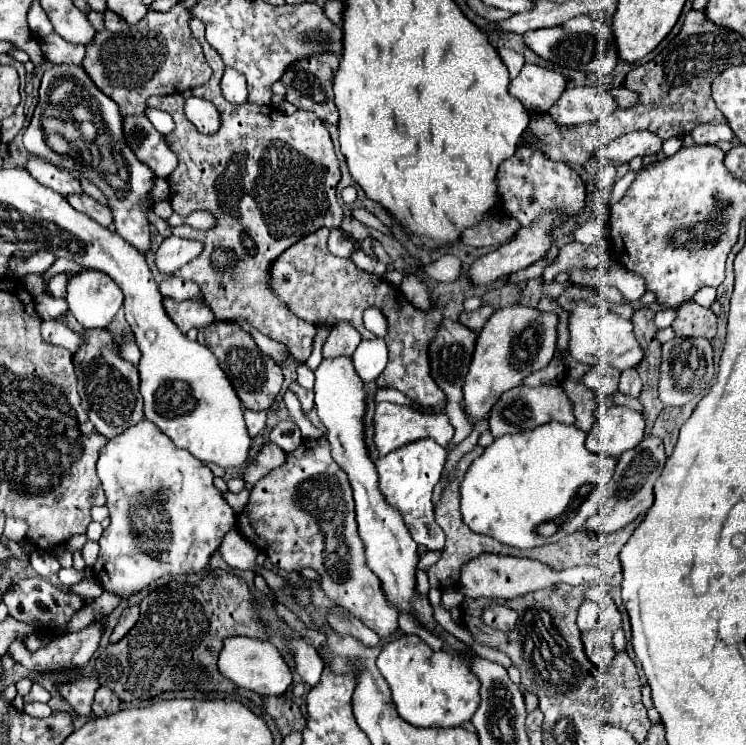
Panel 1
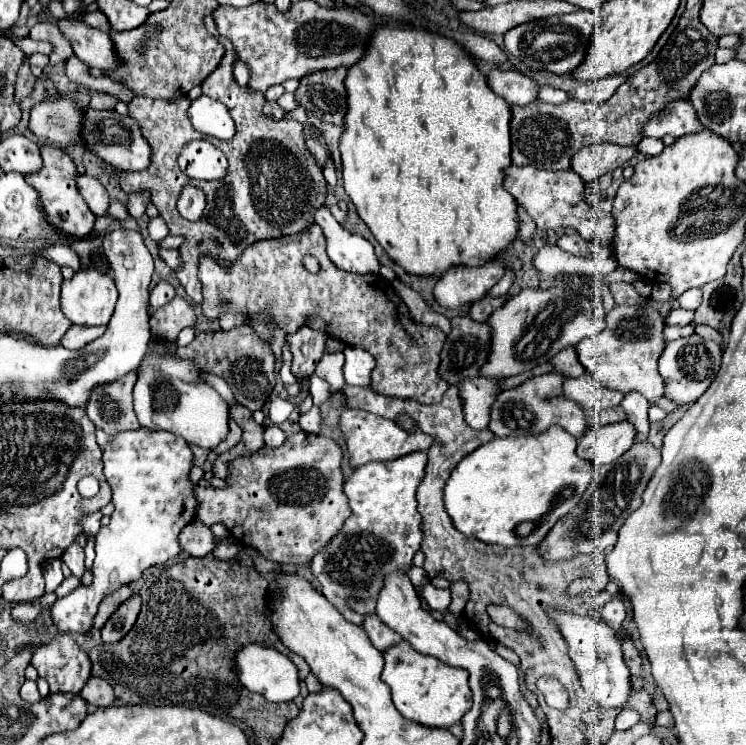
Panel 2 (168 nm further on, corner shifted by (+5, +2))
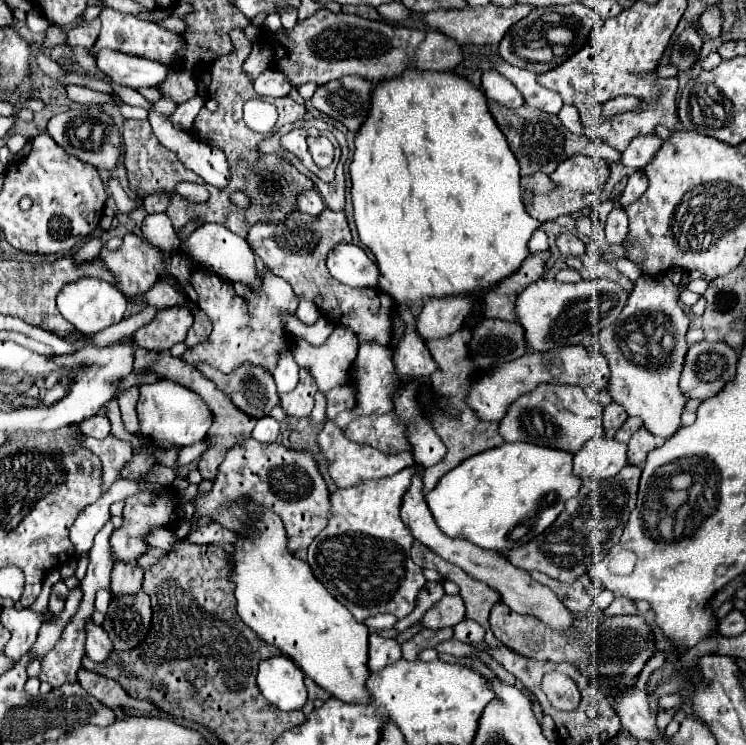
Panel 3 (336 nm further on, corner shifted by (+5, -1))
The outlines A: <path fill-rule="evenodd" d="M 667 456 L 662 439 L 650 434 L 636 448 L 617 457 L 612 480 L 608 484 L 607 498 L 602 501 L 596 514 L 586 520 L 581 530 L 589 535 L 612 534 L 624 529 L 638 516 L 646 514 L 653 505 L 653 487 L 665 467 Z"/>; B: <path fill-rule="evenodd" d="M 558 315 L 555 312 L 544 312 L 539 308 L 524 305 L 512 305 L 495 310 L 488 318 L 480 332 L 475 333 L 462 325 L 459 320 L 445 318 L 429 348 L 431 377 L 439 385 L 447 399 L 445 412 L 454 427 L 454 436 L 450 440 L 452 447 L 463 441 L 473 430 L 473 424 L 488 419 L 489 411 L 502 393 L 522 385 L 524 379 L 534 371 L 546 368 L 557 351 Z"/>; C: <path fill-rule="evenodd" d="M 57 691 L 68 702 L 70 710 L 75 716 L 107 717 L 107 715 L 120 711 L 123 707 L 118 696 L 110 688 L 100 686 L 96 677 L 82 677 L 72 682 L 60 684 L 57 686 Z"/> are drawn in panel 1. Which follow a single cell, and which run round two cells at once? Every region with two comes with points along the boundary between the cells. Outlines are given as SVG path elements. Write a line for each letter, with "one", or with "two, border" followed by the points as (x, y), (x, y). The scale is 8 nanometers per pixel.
A: one
B: two, border (478, 334), (469, 367), (464, 377), (461, 402), (466, 416), (473, 423)
C: two, border (100, 686), (95, 691), (91, 703), (92, 714)

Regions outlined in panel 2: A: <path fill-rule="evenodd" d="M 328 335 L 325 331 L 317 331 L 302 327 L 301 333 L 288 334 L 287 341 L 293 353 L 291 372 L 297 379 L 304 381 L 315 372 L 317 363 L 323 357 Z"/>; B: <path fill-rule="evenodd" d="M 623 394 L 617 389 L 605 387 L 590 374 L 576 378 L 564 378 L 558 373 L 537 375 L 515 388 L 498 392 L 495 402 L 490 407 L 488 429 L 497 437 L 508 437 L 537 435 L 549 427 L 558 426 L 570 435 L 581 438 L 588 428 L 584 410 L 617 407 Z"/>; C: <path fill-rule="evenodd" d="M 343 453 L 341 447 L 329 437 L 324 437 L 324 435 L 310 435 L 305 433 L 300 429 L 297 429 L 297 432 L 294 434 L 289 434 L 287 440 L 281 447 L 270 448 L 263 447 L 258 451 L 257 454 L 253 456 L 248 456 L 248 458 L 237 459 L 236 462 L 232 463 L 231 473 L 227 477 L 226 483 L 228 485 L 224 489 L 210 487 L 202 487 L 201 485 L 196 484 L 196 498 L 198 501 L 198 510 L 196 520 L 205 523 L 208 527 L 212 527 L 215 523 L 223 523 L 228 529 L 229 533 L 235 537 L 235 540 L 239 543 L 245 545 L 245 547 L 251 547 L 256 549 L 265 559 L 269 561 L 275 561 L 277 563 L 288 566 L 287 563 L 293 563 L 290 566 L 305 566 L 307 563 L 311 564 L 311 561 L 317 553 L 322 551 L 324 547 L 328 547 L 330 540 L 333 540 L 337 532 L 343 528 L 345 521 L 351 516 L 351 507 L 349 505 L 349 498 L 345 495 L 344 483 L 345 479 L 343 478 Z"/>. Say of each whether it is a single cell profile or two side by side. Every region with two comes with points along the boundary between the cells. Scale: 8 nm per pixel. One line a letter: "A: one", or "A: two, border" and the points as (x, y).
A: one
B: two, border (564, 378), (562, 383), (563, 395), (576, 402), (583, 410)
C: one

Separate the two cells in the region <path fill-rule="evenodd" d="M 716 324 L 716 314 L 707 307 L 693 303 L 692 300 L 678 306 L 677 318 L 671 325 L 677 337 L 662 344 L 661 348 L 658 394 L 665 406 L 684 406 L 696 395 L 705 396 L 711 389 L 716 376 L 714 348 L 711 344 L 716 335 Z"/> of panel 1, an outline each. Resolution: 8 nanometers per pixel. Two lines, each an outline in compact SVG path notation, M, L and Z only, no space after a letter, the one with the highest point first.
M688 300L678 306L677 318L671 327L677 337L704 337L714 340L716 324L717 317L711 309Z
M675 337L662 344L658 394L665 406L684 406L696 395L705 396L715 382L713 344L704 337Z

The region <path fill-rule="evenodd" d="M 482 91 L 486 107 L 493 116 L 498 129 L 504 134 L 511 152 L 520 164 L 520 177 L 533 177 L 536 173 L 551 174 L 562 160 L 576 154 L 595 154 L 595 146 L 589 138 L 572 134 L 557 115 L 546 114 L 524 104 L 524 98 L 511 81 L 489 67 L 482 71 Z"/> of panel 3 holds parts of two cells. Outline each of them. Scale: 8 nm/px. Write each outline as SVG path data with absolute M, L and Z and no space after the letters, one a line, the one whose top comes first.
M489 67L482 71L482 91L486 99L498 102L505 109L517 109L524 104L524 98L511 81Z
M486 99L486 107L498 129L504 134L511 152L520 164L520 177L533 177L536 173L551 174L562 160L576 154L595 154L595 146L589 138L572 134L557 115L546 114L523 104L517 109L505 109L498 102Z

